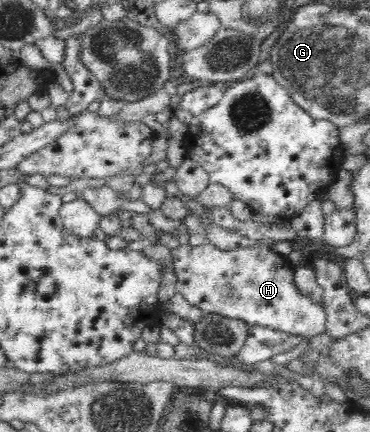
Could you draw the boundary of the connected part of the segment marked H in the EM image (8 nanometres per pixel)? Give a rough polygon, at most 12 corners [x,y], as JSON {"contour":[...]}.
{"contour":[[268,246],[171,249],[177,291],[205,313],[306,339],[323,302]]}

